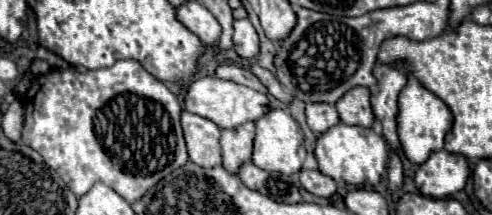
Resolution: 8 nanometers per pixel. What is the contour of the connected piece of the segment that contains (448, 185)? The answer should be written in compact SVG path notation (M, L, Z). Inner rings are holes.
M446 150L434 152L430 154L430 158L416 170L414 182L418 186L418 190L424 196L432 196L432 198L444 198L450 194L460 192L466 186L466 180L470 176L470 168L468 168L468 160L462 154L450 154Z

